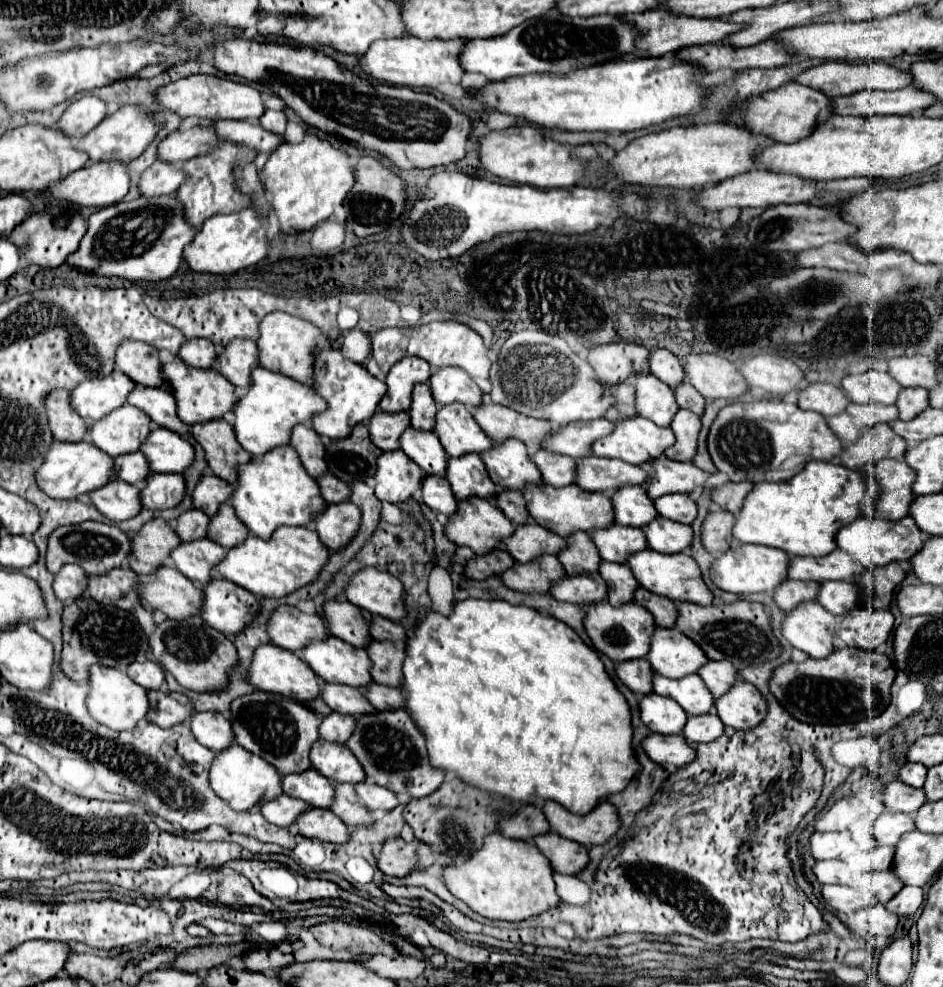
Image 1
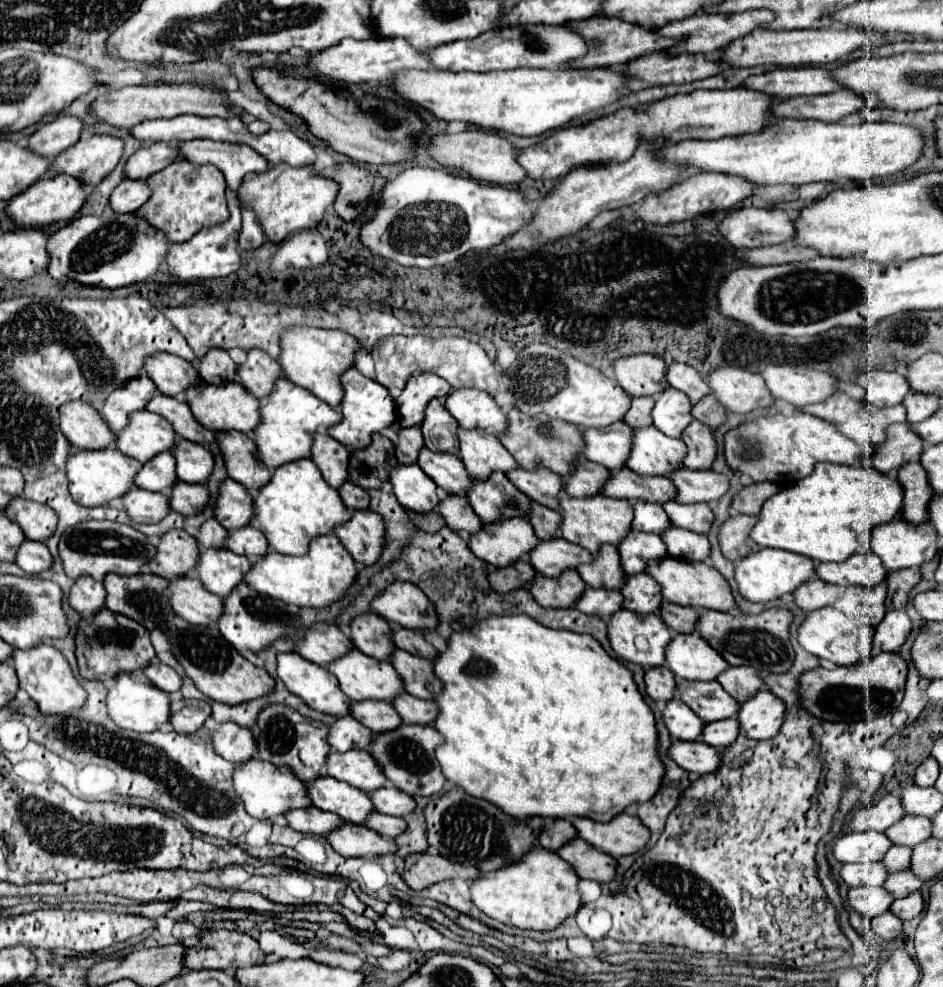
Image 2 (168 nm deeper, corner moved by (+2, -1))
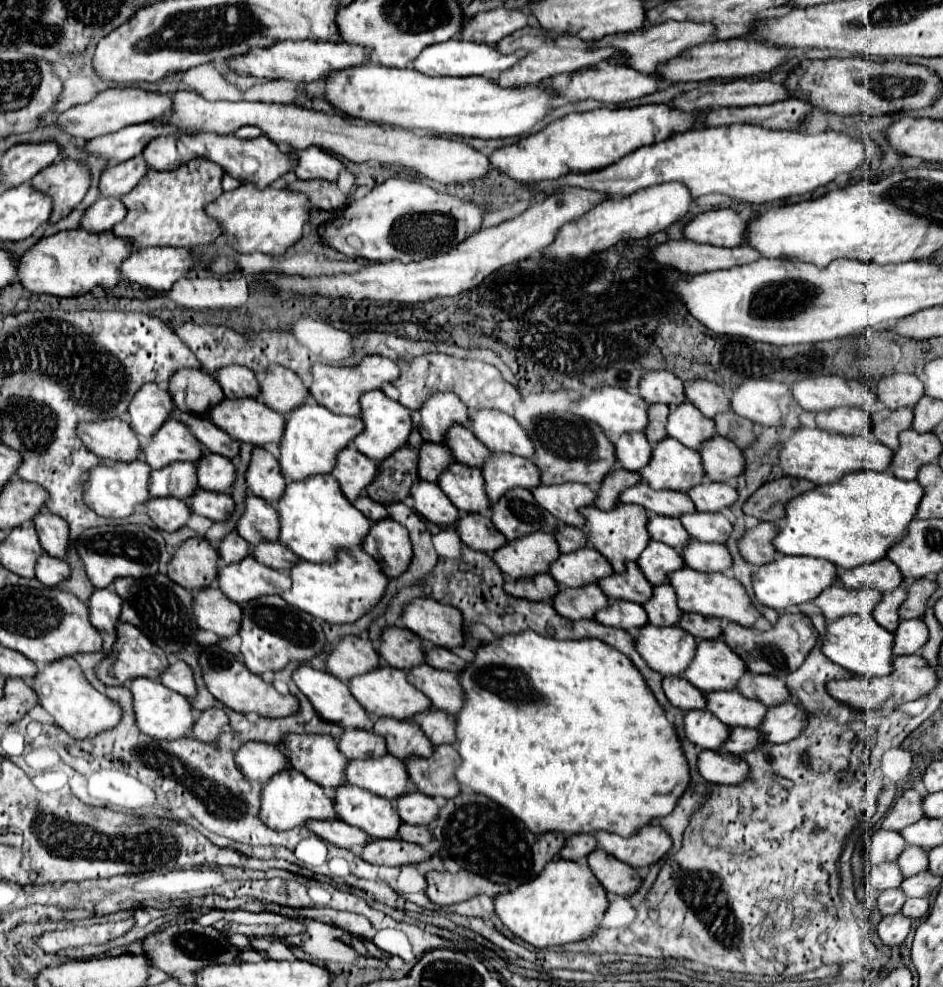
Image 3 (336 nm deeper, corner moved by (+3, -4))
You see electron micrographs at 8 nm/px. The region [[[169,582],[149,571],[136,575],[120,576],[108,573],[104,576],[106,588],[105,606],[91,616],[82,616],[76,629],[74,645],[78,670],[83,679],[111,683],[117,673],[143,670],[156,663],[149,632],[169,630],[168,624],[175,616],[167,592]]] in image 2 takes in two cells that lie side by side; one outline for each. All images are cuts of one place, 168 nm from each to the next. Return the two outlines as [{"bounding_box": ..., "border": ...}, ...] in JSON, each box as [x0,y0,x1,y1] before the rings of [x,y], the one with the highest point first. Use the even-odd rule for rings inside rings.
[{"bounding_box":[103,570,175,632],"border":[[[146,570],[131,576],[108,573],[103,579],[103,586],[107,592],[105,606],[113,613],[126,615],[126,617],[144,625],[148,632],[152,632],[154,629],[167,632],[170,629],[168,624],[175,616],[175,612],[169,603],[168,585],[167,579]]]},{"bounding_box":[74,606,157,684],"border":[[[106,606],[99,608],[91,616],[82,616],[77,626],[74,653],[83,679],[108,684],[117,673],[143,670],[157,661],[148,629],[126,615],[113,613]]]}]

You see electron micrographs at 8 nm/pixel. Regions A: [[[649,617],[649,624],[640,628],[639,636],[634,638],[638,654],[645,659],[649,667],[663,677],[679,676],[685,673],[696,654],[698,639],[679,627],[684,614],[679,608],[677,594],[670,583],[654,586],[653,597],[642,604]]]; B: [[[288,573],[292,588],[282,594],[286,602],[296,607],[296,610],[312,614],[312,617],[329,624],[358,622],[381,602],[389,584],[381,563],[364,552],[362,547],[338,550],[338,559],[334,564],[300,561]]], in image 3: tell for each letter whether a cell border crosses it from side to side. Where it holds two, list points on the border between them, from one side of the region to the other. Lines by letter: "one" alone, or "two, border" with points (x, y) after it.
A: two, border (650, 623), (661, 626), (678, 625)
B: one

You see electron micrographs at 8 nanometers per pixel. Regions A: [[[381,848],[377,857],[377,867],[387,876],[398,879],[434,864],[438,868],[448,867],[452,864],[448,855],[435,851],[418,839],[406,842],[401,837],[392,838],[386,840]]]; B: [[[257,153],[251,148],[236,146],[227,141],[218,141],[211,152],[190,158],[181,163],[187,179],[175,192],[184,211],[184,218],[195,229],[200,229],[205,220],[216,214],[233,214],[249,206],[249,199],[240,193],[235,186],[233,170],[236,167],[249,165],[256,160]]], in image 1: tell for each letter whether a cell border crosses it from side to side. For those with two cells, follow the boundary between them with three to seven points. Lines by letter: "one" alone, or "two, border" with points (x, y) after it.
A: one
B: one

